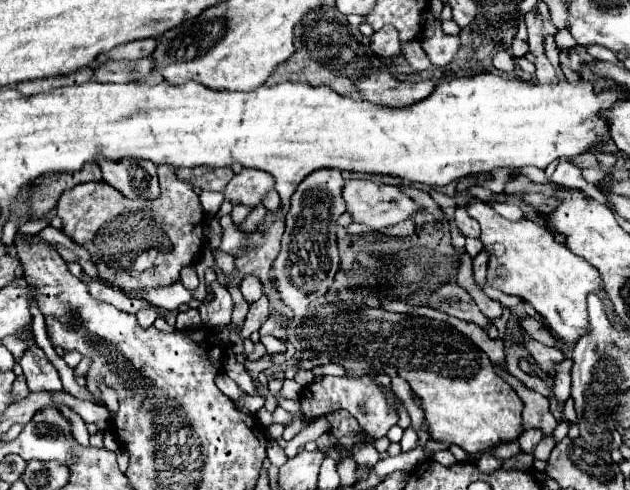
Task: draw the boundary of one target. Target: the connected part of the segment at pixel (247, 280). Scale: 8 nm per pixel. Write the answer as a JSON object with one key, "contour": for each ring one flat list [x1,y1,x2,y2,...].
{"contour":[[250,275,244,277,240,284,240,291,248,303,255,302,263,294,262,286,259,280]]}

